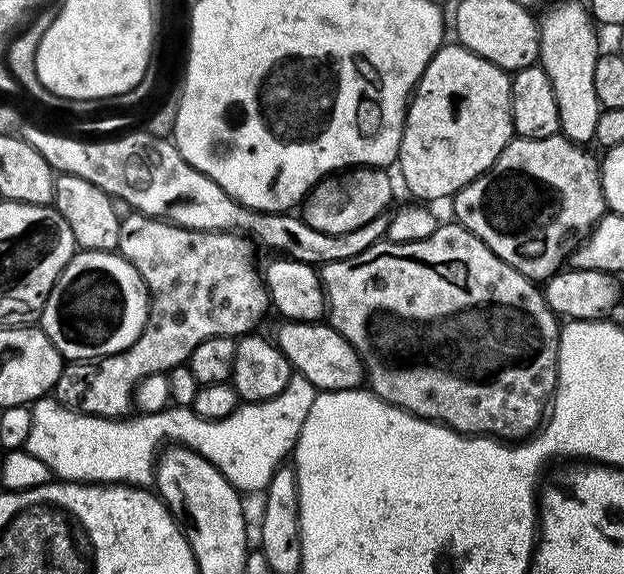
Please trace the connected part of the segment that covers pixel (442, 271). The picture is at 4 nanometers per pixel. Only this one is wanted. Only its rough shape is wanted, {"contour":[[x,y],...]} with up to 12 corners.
{"contour":[[460,224],[320,267],[372,393],[524,440],[558,315]]}

